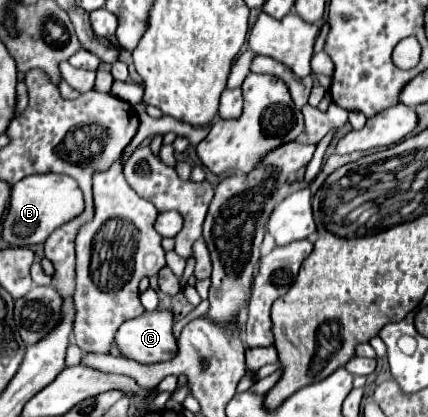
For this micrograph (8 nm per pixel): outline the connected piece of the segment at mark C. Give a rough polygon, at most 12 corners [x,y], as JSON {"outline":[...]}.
{"outline":[[173,311],[125,321],[115,345],[141,365],[175,355]]}

